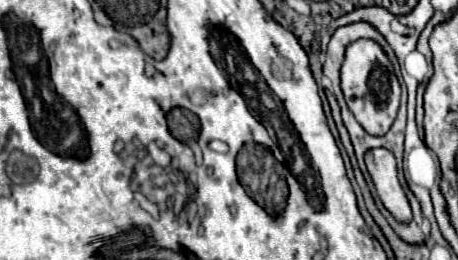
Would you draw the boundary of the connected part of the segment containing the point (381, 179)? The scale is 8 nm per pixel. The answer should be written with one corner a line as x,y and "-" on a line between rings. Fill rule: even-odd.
371,149
365,155
365,165
375,183
375,189
383,207
395,217
395,221
409,223
411,207
397,179
397,165
395,165
393,153
389,153
387,149

